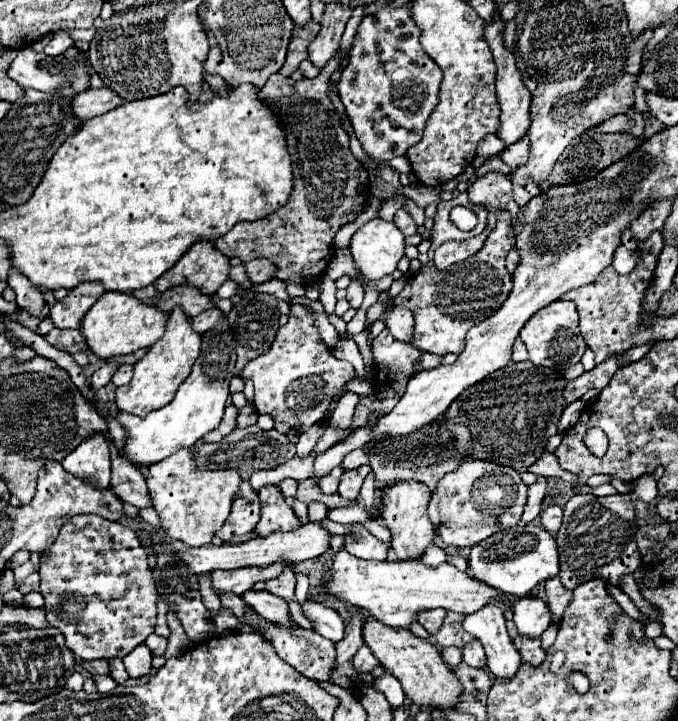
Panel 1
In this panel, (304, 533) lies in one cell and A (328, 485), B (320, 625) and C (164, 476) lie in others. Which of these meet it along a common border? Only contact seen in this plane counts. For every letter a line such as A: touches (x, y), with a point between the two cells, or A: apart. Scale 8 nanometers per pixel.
A: apart
B: apart
C: touches (200, 545)

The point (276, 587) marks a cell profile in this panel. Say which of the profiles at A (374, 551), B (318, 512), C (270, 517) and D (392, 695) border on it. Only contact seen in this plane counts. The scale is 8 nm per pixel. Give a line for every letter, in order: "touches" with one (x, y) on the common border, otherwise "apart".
A: apart
B: apart
C: apart
D: apart

